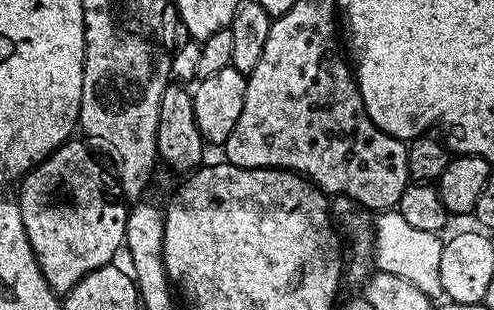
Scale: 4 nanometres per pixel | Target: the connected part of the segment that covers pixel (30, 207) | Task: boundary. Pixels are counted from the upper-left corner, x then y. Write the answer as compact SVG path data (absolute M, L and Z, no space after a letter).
M71 138L30 169L20 181L22 189L16 193L26 237L48 286L56 294L70 292L72 286L76 286L76 282L84 278L84 274L111 263L115 259L114 255L118 251L121 253L126 243L127 205L120 199L111 177L102 173L97 159L99 157L92 151L89 143Z

